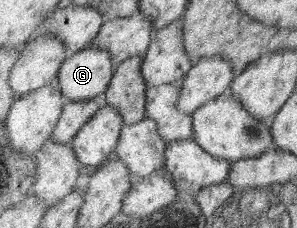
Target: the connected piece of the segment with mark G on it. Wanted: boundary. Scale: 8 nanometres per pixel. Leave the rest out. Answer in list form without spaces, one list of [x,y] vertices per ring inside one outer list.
[[[94,45],[70,54],[58,74],[63,94],[71,101],[86,101],[106,94],[115,67],[112,54]]]

